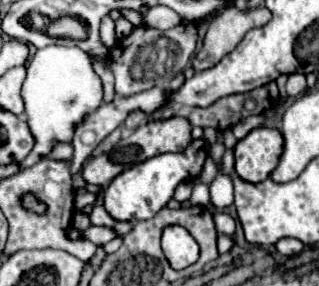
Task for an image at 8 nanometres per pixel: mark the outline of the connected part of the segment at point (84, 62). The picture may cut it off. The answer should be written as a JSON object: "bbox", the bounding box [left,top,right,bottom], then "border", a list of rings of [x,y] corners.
{"bbox":[20,45,102,169],"border":[[[50,45],[38,49],[28,63],[28,75],[22,85],[24,115],[34,137],[34,149],[20,163],[20,169],[36,165],[58,143],[72,143],[76,123],[82,123],[92,111],[102,105],[102,81],[92,69],[90,57],[78,47]]]}

